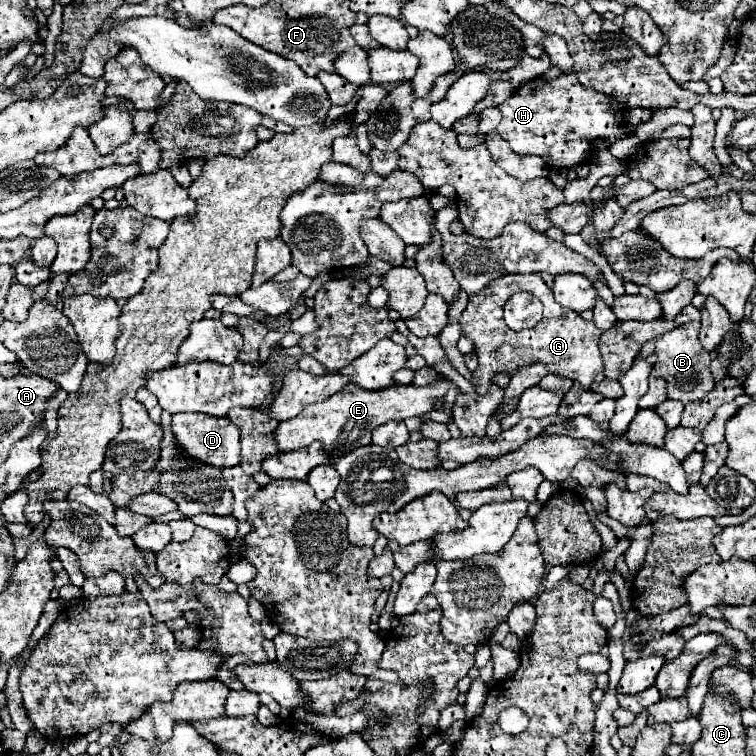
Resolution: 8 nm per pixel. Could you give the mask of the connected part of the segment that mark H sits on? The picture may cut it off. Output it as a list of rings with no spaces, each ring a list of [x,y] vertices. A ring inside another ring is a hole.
[[[551,66],[543,76],[523,84],[511,98],[499,104],[503,114],[497,132],[509,142],[513,152],[525,156],[535,154],[545,160],[547,166],[557,170],[569,170],[581,166],[589,160],[593,142],[607,140],[607,146],[619,138],[629,136],[625,124],[627,108],[621,108],[615,100],[609,100],[603,92],[593,88],[583,88],[577,80],[577,72],[563,72]]]

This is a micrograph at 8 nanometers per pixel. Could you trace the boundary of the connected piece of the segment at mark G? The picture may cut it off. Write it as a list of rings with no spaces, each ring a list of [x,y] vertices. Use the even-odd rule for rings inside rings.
[[[505,274],[489,282],[481,292],[469,296],[469,304],[461,314],[459,322],[461,322],[463,336],[471,338],[475,354],[479,358],[479,366],[473,372],[473,380],[477,380],[475,390],[479,394],[485,394],[489,390],[489,386],[493,384],[493,376],[497,372],[513,374],[517,368],[525,364],[533,364],[537,360],[541,360],[547,366],[547,370],[553,372],[555,376],[563,376],[573,382],[579,382],[585,390],[589,390],[593,382],[599,382],[601,378],[605,378],[603,360],[599,354],[601,330],[597,330],[593,322],[583,320],[577,312],[571,312],[569,308],[563,308],[561,304],[557,304],[553,298],[553,292],[549,290],[549,286],[543,282],[539,274],[527,274],[527,276]],[[521,290],[537,296],[545,306],[545,314],[535,328],[513,332],[503,320],[503,306],[513,294]]]

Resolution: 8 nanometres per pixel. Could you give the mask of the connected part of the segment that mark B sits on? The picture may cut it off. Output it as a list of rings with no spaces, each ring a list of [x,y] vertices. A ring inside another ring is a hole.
[[[687,322],[683,326],[677,326],[671,332],[665,332],[661,336],[645,342],[643,348],[641,348],[643,356],[657,354],[659,360],[657,360],[657,364],[655,364],[651,374],[665,378],[667,380],[667,396],[673,398],[673,400],[679,400],[683,404],[701,400],[701,396],[705,396],[707,392],[711,392],[715,388],[713,376],[709,372],[711,354],[701,348],[699,328],[701,328],[699,322]]]

